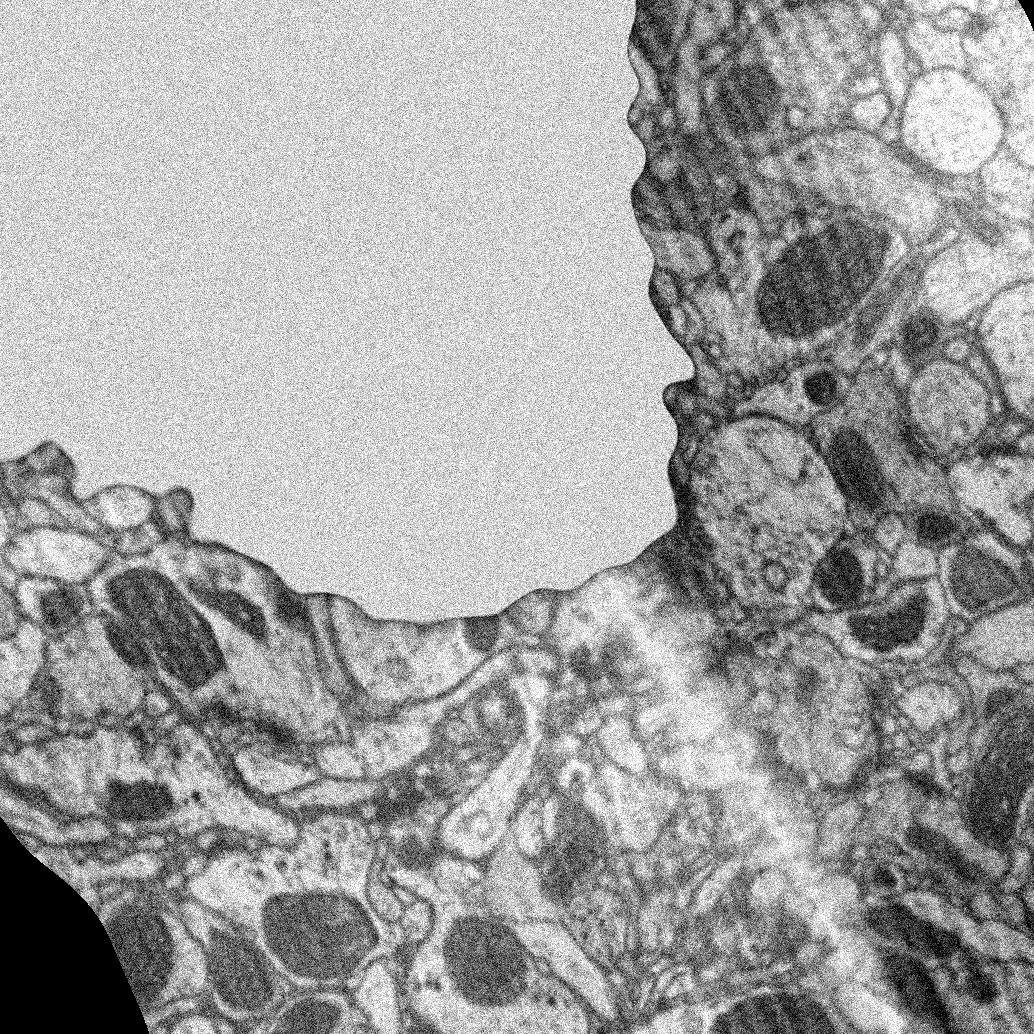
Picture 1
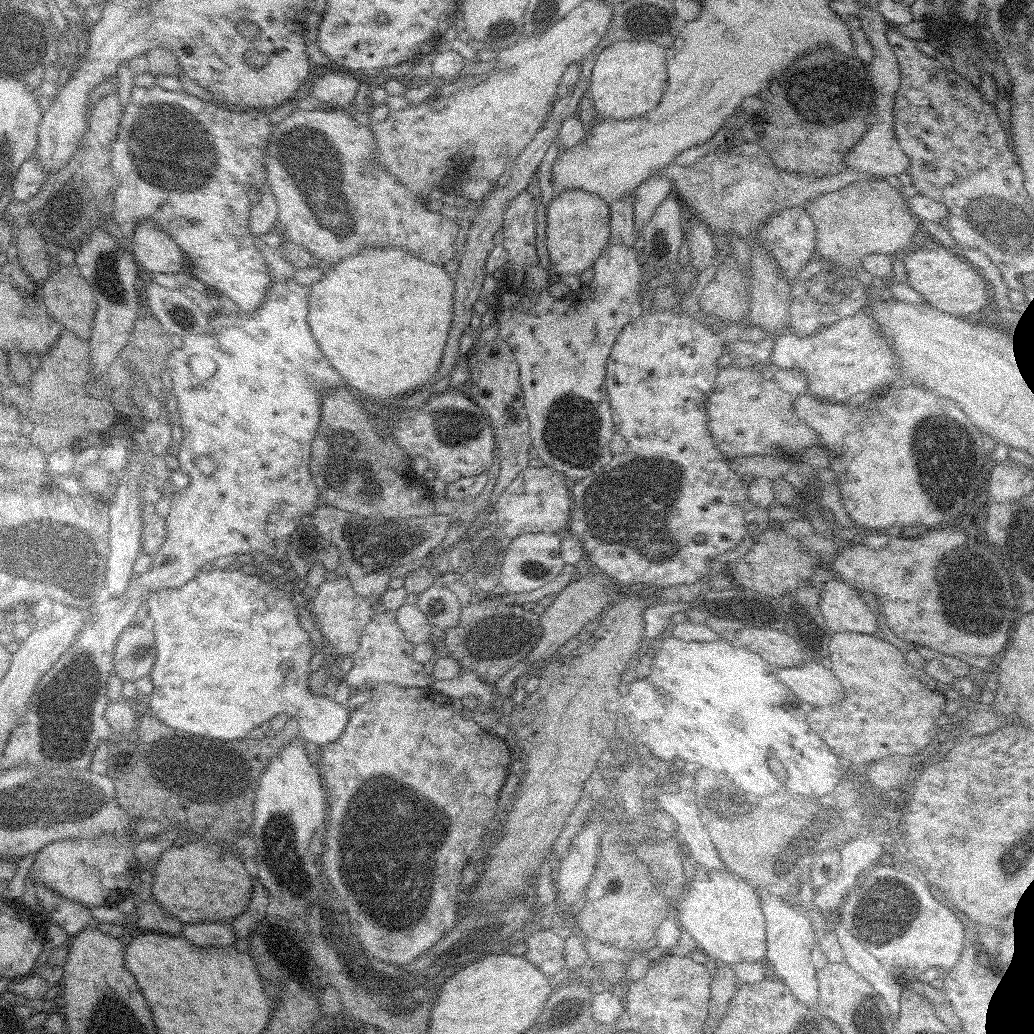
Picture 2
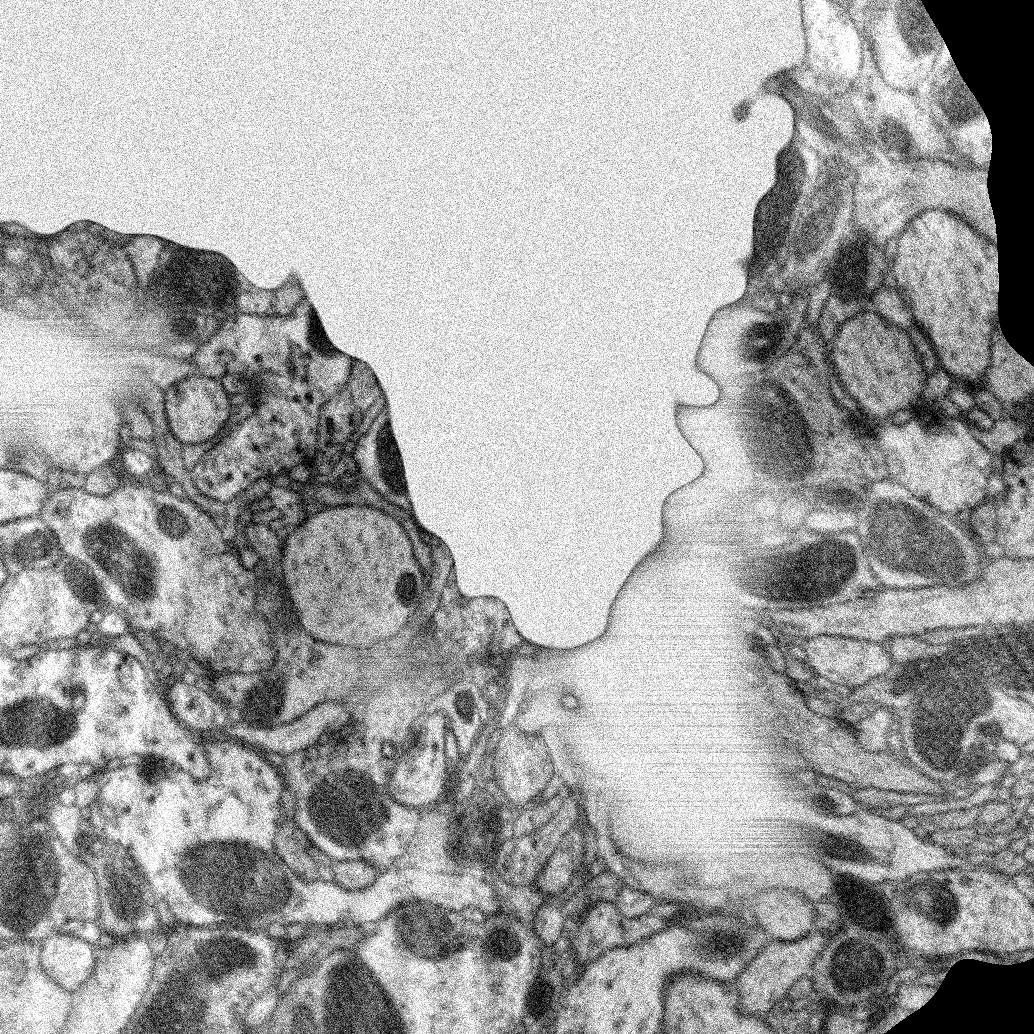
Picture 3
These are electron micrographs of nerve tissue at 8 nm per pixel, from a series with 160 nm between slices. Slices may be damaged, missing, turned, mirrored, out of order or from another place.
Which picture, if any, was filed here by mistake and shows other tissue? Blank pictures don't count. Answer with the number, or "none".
none

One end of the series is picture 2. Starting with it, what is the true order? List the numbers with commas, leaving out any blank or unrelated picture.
2, 3, 1

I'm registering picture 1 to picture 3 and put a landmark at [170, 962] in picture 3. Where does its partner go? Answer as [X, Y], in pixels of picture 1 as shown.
[277, 1026]

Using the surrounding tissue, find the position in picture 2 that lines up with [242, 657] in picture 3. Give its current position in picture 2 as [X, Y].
[358, 161]

